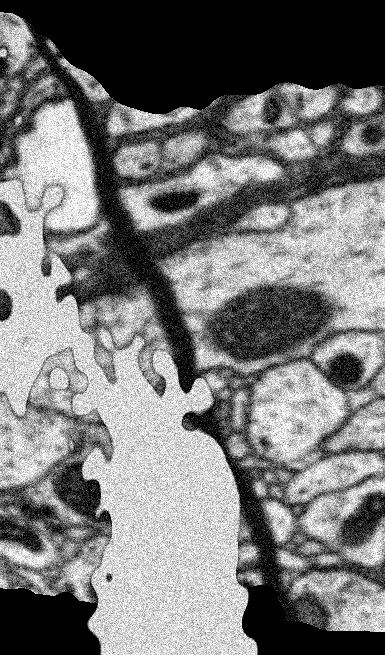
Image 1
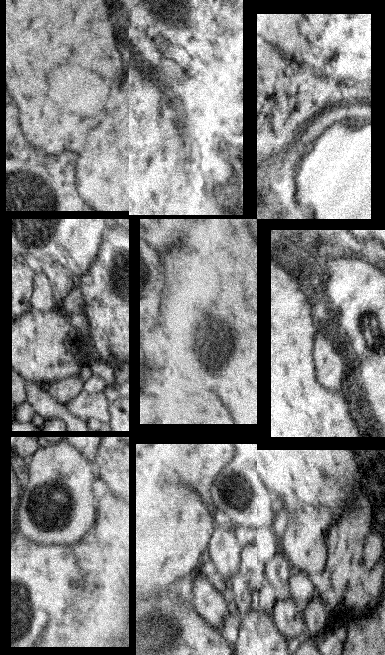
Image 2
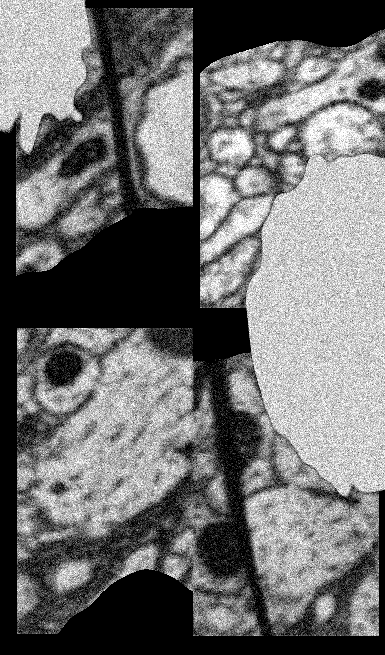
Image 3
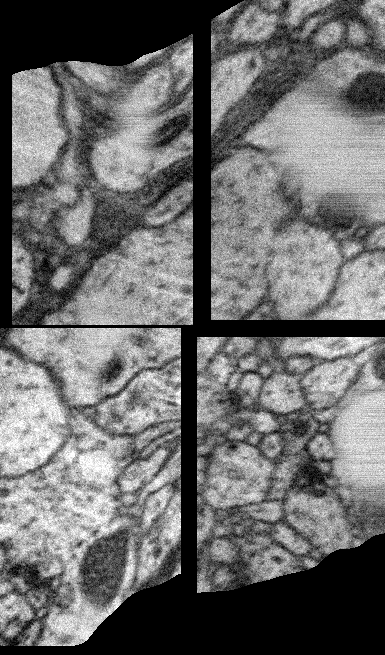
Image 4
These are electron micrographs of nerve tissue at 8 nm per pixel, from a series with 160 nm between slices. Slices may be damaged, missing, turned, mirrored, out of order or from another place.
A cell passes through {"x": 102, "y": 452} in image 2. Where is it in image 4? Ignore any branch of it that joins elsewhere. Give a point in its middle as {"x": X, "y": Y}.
{"x": 323, "y": 385}

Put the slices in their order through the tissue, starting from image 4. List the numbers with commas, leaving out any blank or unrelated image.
4, 2, 3, 1

